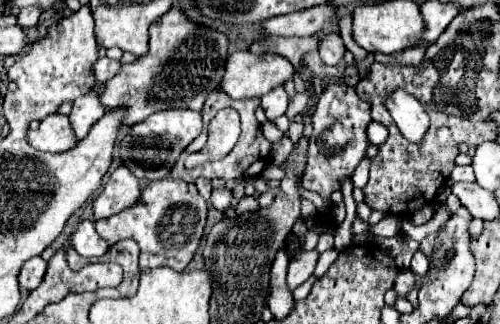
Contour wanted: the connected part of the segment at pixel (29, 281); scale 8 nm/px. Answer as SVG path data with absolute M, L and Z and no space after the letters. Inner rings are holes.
M36 256L36 258L28 260L22 266L20 276L18 276L20 286L22 288L28 288L28 290L34 290L42 282L42 278L46 276L46 268L48 268L48 262L42 260L42 256Z

